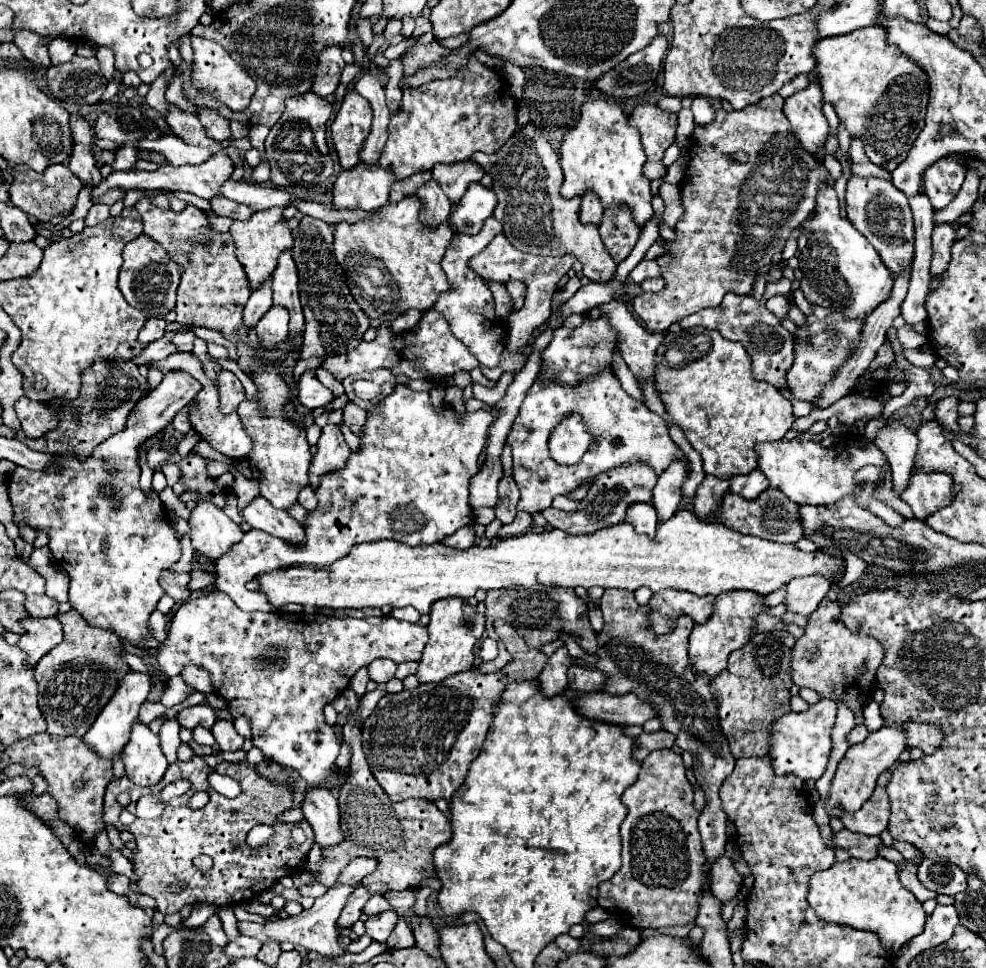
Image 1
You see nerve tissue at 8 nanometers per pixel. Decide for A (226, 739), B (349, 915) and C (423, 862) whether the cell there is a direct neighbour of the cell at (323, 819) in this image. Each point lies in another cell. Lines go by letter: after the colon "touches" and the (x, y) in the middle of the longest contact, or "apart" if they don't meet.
A: apart
B: apart
C: touches (339, 823)

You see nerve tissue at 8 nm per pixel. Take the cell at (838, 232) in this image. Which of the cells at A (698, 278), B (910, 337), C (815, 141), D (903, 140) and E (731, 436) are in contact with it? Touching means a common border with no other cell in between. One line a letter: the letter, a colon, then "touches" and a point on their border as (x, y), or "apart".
A: touches (813, 210)
B: apart
C: apart
D: apart
E: apart

